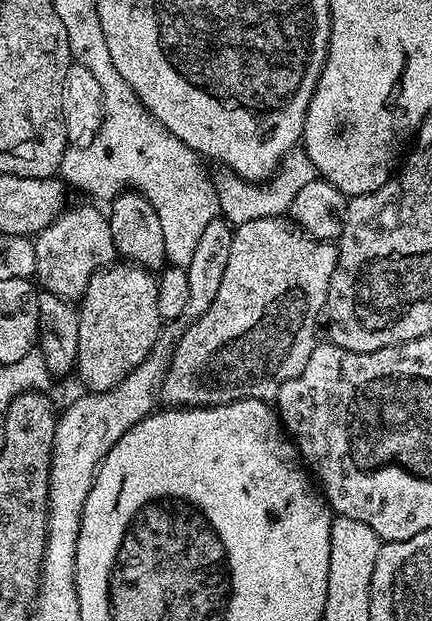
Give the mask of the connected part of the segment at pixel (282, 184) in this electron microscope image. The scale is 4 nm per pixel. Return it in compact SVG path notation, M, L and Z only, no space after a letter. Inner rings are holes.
M299 146L288 152L274 177L261 185L241 179L239 175L229 168L220 167L217 170L214 171L212 180L215 193L218 196L219 211L222 217L233 226L256 221L257 218L282 217L286 215L290 211L298 191L306 183L318 177L318 172L313 166L312 160L307 152Z

